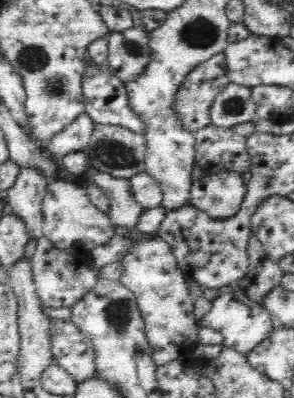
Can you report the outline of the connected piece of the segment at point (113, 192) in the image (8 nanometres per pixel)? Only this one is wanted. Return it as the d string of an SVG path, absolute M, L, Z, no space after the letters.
M99 171L93 175L92 184L102 188L109 199L109 218L114 225L119 225L124 231L133 231L141 211L144 209L133 197L130 179L115 178L111 174Z

